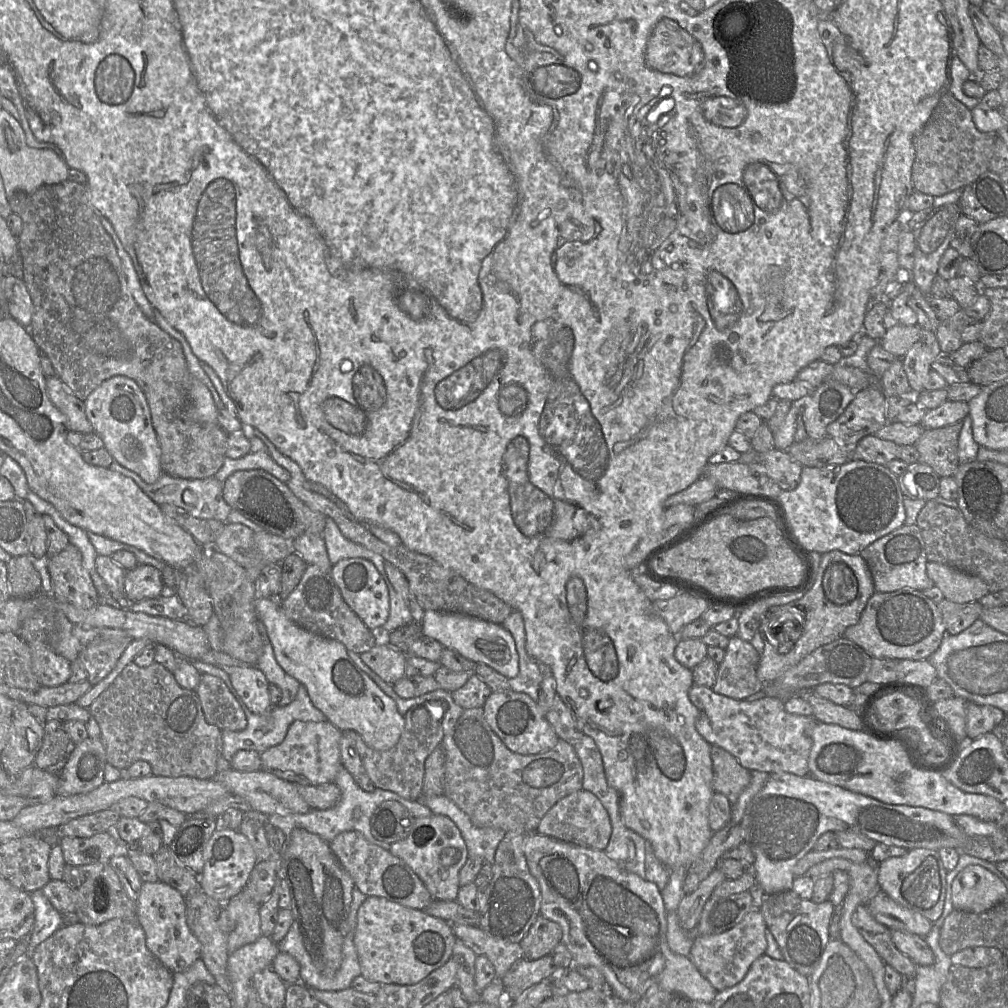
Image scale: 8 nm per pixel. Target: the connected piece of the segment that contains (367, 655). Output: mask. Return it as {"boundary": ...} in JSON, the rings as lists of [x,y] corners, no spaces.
{"boundary":[[[378,637],[378,643],[371,650],[360,654],[360,658],[389,685],[405,677],[407,654],[390,646],[383,637]]]}

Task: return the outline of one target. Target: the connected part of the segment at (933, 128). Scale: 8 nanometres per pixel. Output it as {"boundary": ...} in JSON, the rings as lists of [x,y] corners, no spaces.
{"boundary":[[[947,92],[940,98],[928,122],[913,138],[914,191],[939,197],[963,190],[988,171],[995,140],[996,134],[980,132],[972,120],[971,110]]]}

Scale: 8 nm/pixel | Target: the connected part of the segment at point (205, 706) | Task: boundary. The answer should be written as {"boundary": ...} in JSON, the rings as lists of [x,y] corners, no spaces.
{"boundary":[[[201,674],[195,691],[199,698],[205,720],[221,731],[242,731],[247,719],[223,681],[209,674]]]}

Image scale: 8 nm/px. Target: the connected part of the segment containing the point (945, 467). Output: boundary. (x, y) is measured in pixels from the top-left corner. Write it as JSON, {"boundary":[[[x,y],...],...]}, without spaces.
{"boundary":[[[962,421],[953,425],[924,430],[914,446],[919,452],[919,462],[930,466],[940,477],[954,477],[959,467],[958,439],[962,430]]]}

